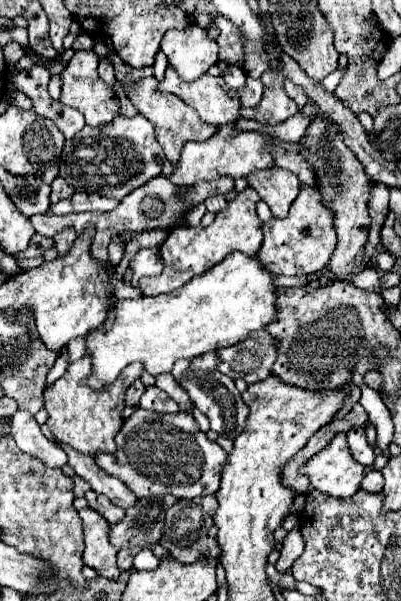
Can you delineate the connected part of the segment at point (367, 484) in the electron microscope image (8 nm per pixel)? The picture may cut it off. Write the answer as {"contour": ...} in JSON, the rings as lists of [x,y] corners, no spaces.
{"contour":[[[371,470],[371,472],[363,478],[361,488],[363,488],[365,492],[371,492],[371,494],[381,492],[381,488],[383,488],[383,476],[381,476],[381,472],[379,472],[379,470]]]}

